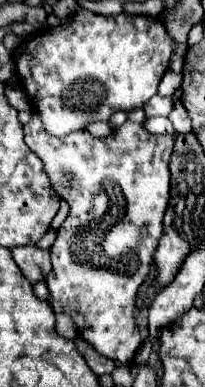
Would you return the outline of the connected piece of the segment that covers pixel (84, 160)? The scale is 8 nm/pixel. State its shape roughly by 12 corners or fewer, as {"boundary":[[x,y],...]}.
{"boundary":[[23,126],[71,204],[55,312],[131,362],[177,134]]}

